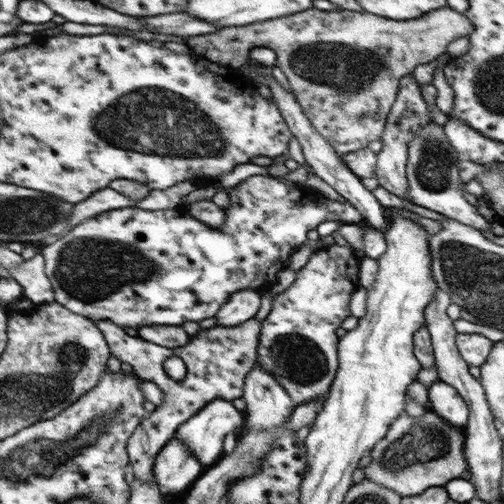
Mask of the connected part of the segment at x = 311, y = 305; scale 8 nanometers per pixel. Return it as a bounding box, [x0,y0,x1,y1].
[257,241,360,405]

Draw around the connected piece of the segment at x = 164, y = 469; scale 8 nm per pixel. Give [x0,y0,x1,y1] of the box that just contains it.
[155,437,202,499]

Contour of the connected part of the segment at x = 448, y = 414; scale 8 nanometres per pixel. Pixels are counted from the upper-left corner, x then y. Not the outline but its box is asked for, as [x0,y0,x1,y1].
[427,380,469,429]

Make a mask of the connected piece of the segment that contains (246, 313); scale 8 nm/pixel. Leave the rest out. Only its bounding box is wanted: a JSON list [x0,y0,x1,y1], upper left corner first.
[216,290,261,326]

